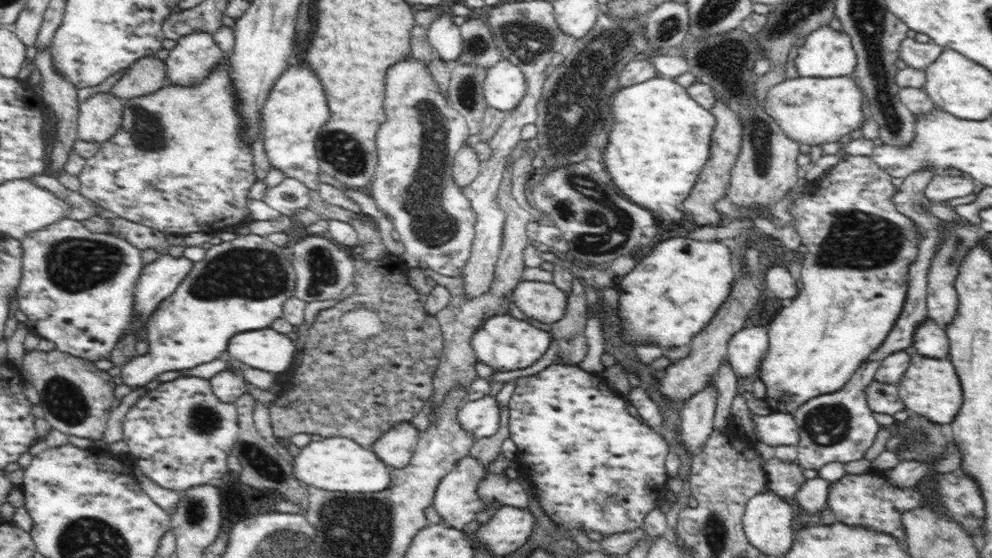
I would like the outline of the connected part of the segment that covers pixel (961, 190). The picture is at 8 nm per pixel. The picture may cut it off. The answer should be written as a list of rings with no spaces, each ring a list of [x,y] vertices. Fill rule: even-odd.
[[[945,172],[932,177],[926,185],[924,194],[933,202],[942,200],[952,200],[952,198],[962,198],[968,196],[974,190],[975,179],[968,175],[951,176]]]

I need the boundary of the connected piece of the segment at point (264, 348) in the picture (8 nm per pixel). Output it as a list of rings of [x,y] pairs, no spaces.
[[[272,328],[235,334],[227,344],[226,354],[239,365],[280,374],[294,362],[300,343]]]

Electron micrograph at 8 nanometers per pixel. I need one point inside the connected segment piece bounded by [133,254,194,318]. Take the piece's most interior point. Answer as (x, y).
(159, 279)

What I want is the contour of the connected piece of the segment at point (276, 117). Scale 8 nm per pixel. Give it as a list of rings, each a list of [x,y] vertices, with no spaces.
[[[293,60],[276,78],[276,84],[270,90],[263,109],[262,134],[270,167],[280,170],[285,178],[294,178],[309,189],[316,190],[320,184],[317,137],[331,118],[322,83],[307,64]]]

